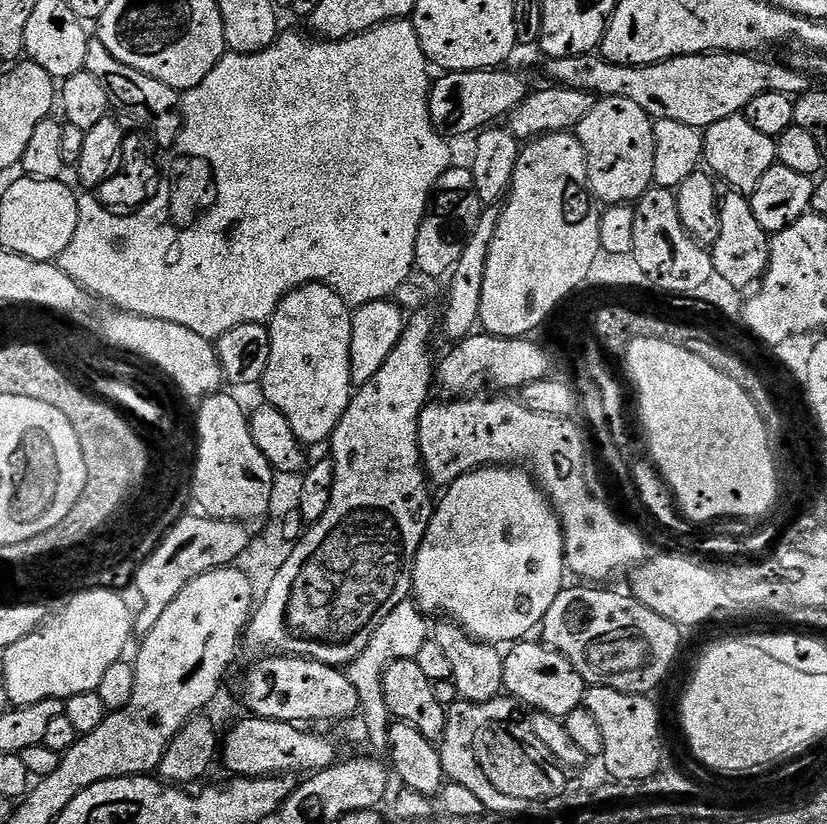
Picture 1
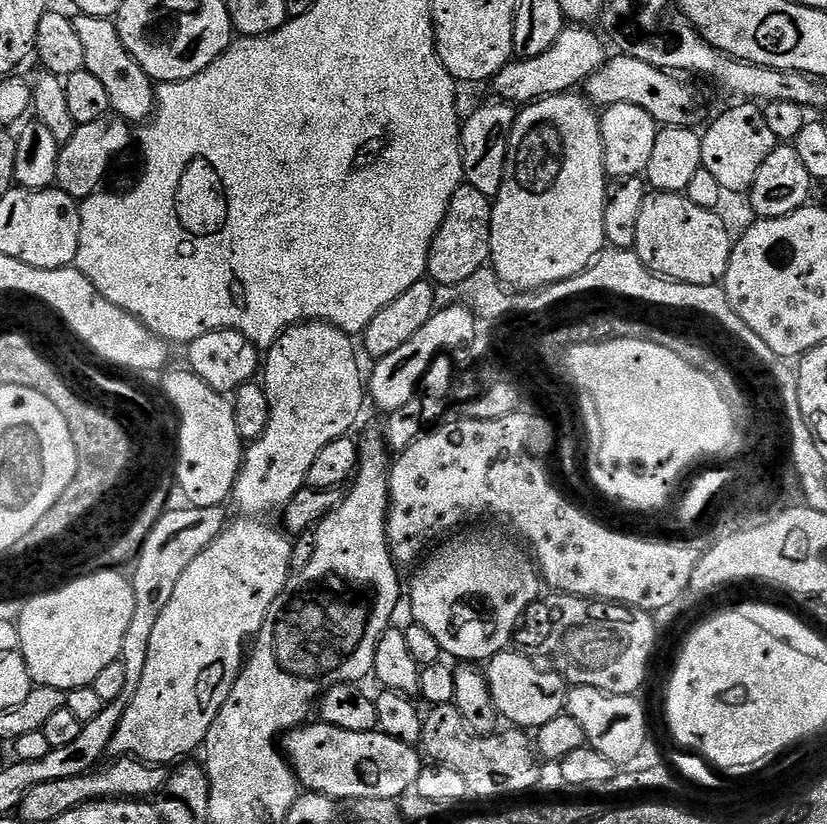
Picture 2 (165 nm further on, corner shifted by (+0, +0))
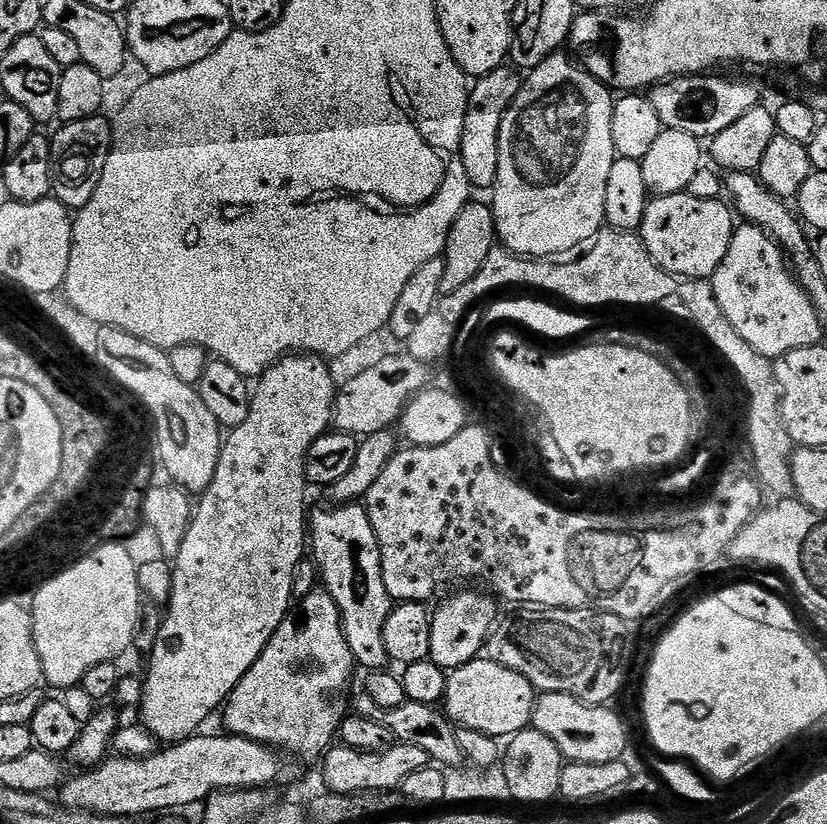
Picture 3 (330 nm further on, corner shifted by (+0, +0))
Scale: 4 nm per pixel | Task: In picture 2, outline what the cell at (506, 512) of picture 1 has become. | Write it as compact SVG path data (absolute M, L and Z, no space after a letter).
M480 532L459 536L445 539L439 545L441 548L415 569L417 572L412 576L412 585L406 588L406 604L412 607L411 619L430 630L431 637L438 642L445 657L453 656L448 658L456 662L487 662L513 643L518 625L541 595L542 581L529 553L519 543L503 544Z

